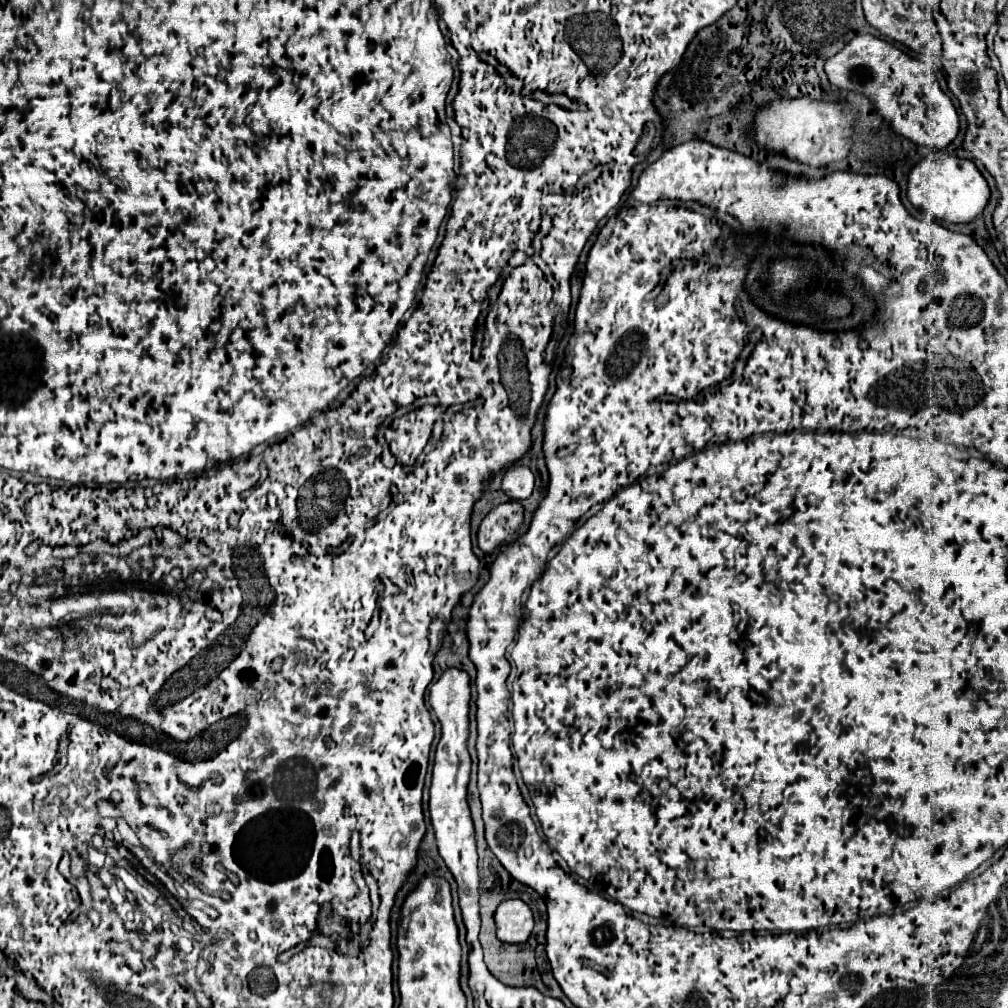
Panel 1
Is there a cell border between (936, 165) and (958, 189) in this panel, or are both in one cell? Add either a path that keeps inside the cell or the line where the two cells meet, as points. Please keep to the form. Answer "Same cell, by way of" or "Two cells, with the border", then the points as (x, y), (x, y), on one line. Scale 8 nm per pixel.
Same cell, by way of (949, 176)

